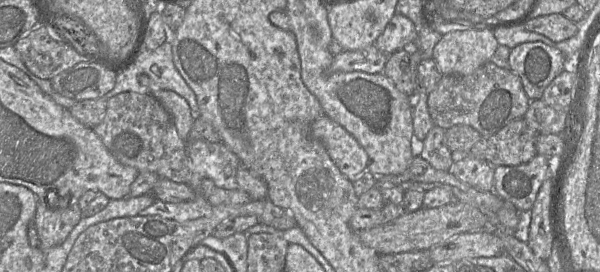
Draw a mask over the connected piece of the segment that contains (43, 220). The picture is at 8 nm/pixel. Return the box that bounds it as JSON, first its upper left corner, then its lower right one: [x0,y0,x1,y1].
[33,202,83,249]

